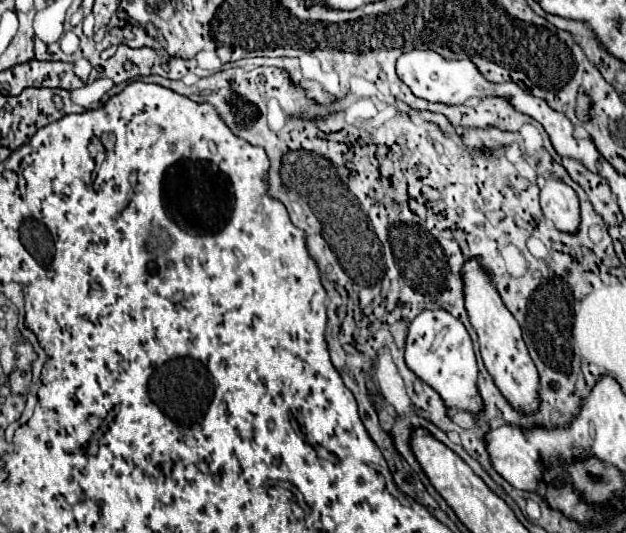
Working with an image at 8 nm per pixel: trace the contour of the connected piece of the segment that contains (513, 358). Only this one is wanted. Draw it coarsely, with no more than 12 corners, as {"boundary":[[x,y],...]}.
{"boundary":[[478,258],[462,266],[466,312],[504,398],[538,408],[538,372]]}

